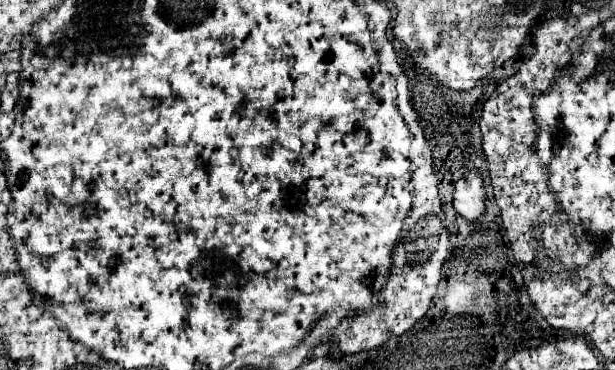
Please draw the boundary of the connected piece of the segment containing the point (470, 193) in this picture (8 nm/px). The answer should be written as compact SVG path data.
M469 173L467 177L463 177L455 183L453 207L469 223L483 219L483 215L485 215L483 199L485 199L485 191L483 191L483 181L479 175Z

